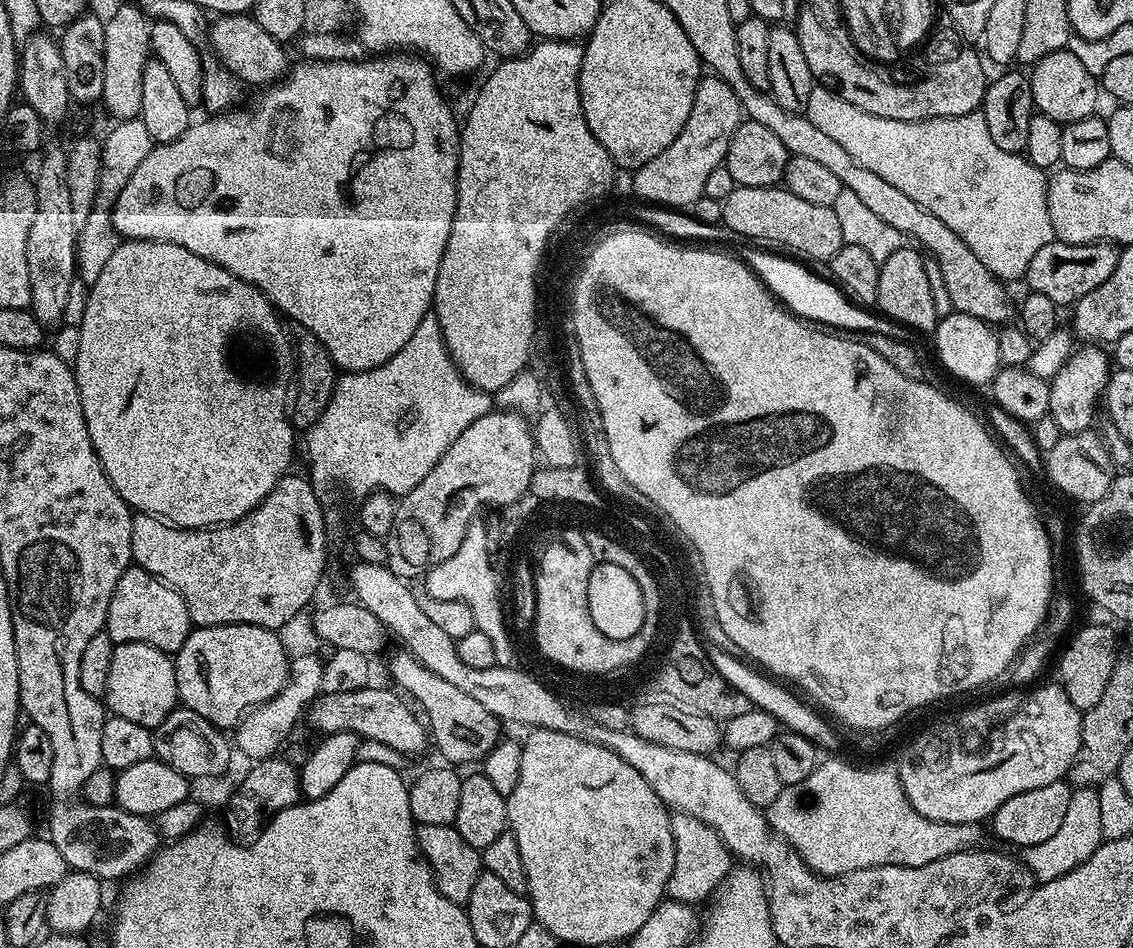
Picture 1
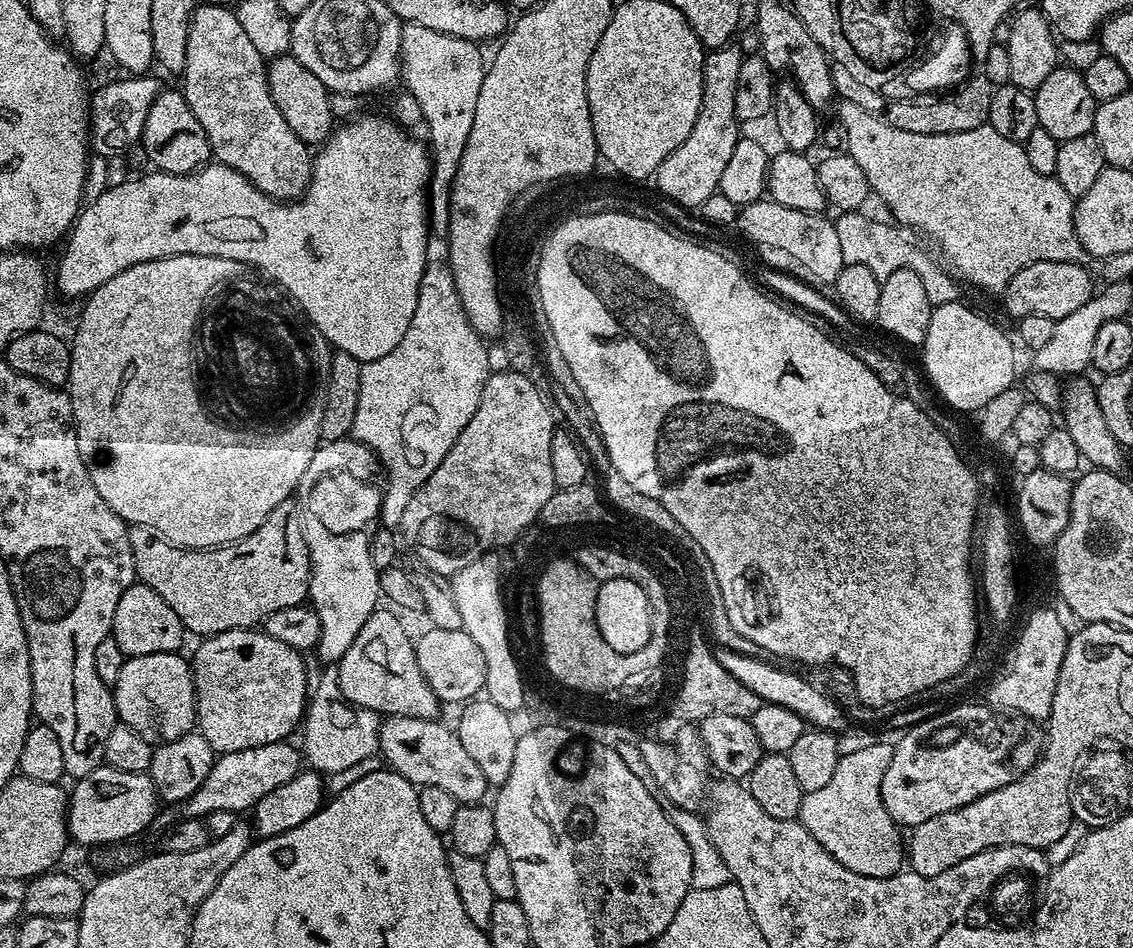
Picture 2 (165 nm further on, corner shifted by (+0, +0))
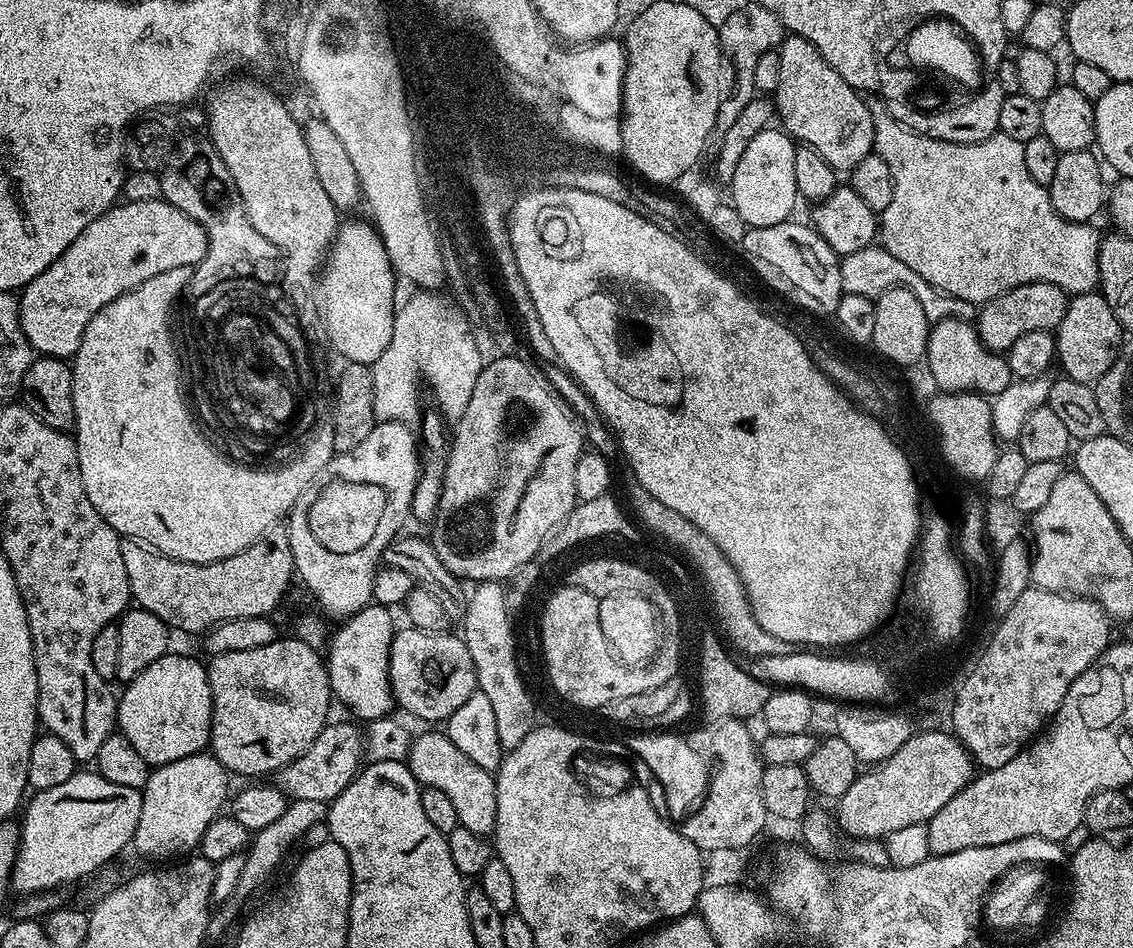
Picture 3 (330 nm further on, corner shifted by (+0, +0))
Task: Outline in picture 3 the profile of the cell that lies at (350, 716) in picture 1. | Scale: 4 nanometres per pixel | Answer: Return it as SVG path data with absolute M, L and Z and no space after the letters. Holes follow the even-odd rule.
M443 731L417 735L408 751L406 763L417 784L442 790L442 794L447 794L450 802L454 802L454 810L458 810L460 819L459 827L474 830L474 834L479 836L491 837L495 833L498 814L495 775L470 762L470 758L466 758L466 754L462 754L462 750L458 750Z

